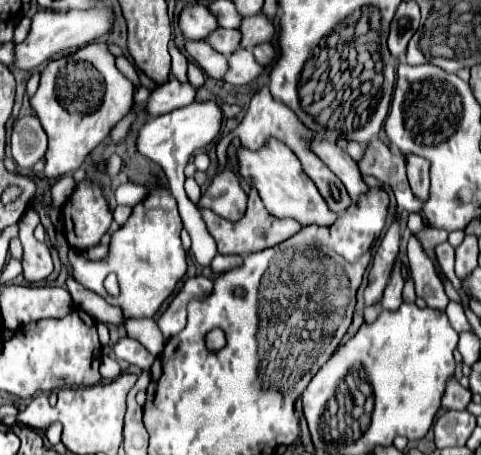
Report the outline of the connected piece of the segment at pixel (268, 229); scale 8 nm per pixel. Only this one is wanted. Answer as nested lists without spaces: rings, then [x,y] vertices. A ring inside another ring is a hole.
[[[250,189],[248,193],[248,199],[250,199],[250,205],[246,209],[243,217],[238,223],[232,223],[232,221],[226,221],[222,217],[218,217],[216,213],[212,213],[210,209],[204,209],[200,207],[200,215],[208,227],[208,233],[216,239],[218,243],[218,253],[222,255],[250,255],[250,253],[256,253],[256,251],[264,251],[268,247],[274,247],[282,241],[286,241],[288,237],[296,235],[302,227],[298,225],[298,221],[292,221],[292,219],[278,219],[278,217],[272,217],[266,209],[264,209],[264,203],[260,201],[260,195],[256,193],[256,189]]]

